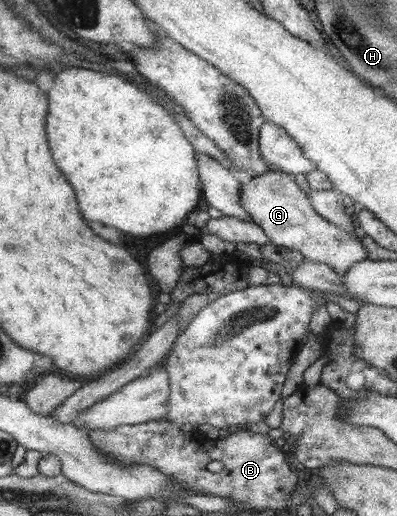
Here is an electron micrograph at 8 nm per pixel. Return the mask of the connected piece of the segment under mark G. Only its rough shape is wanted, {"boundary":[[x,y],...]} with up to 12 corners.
{"boundary":[[270,168],[240,187],[268,242],[344,275],[367,258],[322,219],[293,175]]}

